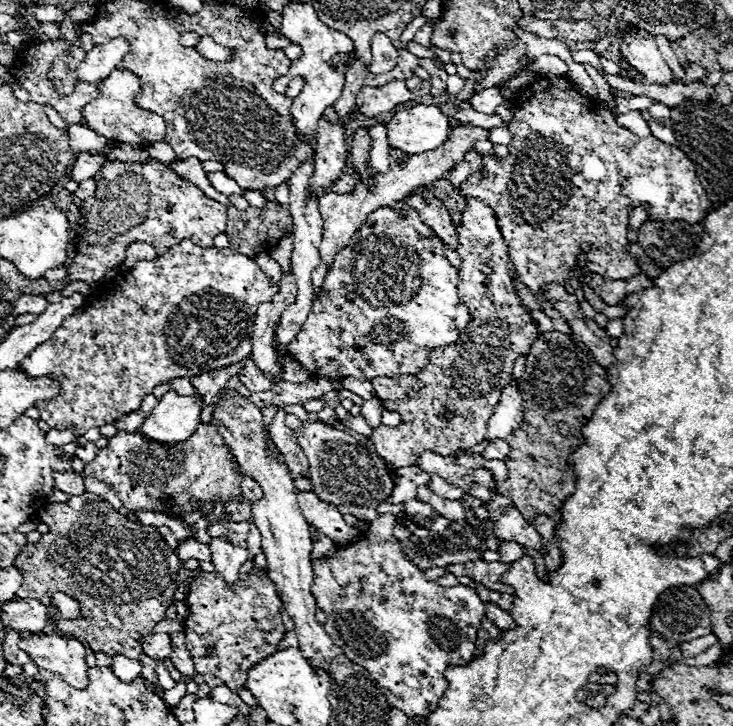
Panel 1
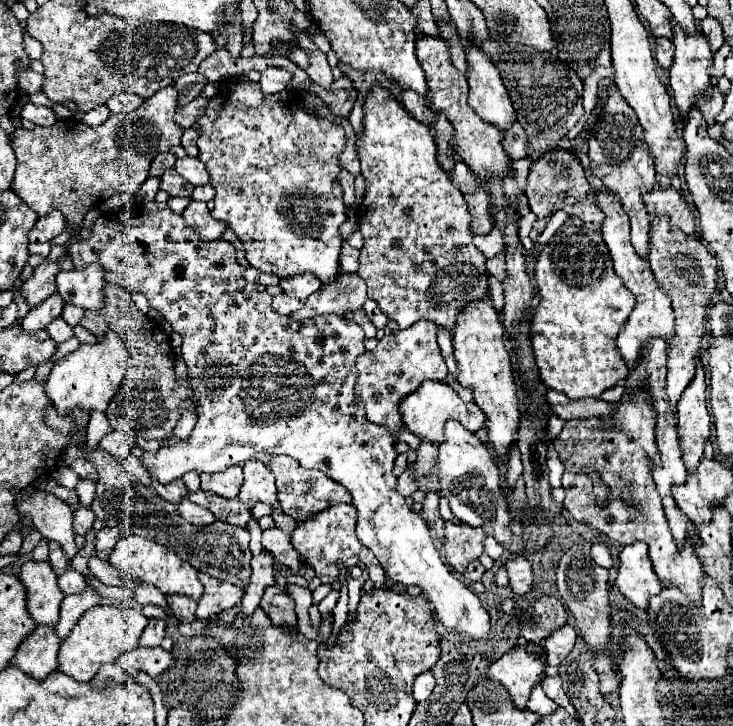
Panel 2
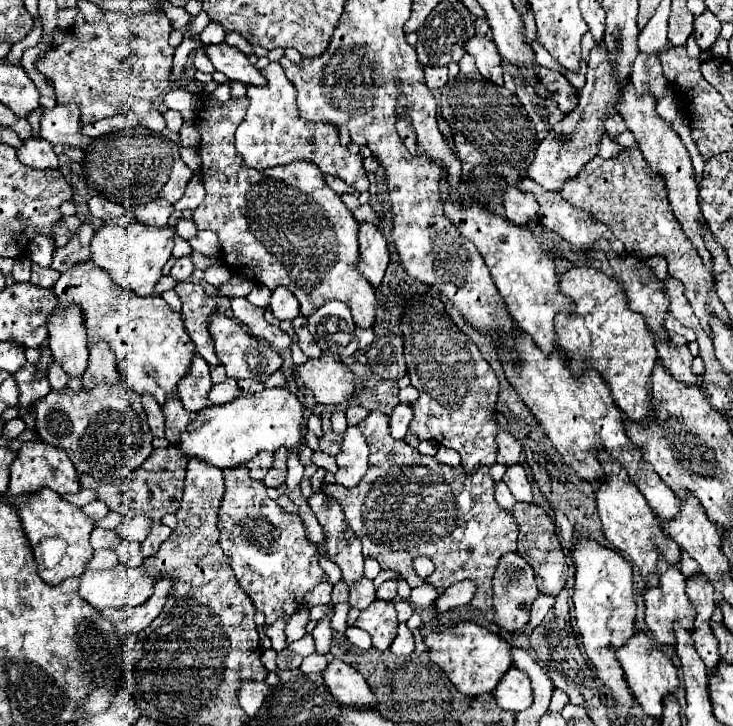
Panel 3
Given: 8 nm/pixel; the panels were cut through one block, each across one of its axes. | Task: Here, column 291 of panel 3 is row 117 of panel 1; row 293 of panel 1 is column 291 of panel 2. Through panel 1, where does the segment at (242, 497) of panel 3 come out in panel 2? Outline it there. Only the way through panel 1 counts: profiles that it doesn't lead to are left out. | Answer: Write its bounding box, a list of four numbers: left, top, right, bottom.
[290,504,386,588]

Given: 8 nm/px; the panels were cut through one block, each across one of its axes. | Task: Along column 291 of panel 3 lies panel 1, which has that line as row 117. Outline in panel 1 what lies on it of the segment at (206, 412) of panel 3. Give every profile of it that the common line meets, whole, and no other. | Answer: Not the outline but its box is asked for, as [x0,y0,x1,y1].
[386,104,450,154]

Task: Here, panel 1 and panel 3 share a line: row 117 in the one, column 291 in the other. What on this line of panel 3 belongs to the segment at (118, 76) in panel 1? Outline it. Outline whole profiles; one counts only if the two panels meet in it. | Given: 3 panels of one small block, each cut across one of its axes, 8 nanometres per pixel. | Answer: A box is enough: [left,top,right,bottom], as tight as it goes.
[236,62,368,192]

